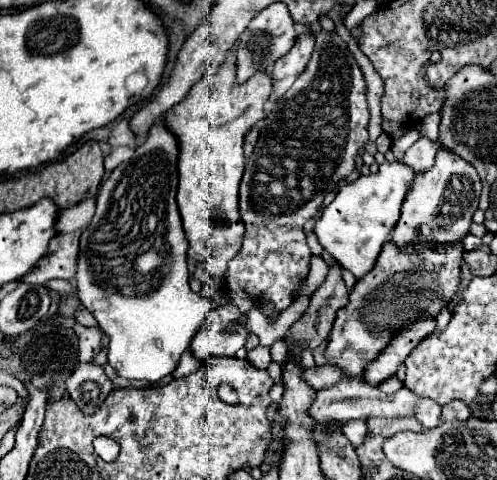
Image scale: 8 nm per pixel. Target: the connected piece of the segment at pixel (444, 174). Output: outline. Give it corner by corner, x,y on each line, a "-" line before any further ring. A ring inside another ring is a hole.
439,149
435,165
429,171
417,175
411,183
411,189
401,207
401,219
391,233
391,241
401,251
407,249
409,243
425,243
427,247
437,249
461,241
469,233
471,217
479,203
479,193
481,181
477,171
467,161
461,161
461,157
453,157
453,153

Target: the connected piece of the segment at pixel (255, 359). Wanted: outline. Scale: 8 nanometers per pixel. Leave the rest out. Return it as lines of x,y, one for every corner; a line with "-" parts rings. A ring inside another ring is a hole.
257,345
255,349
251,349
247,353
247,361
251,365
257,365
257,369
267,369
269,363
273,361
271,359
271,347
265,347
265,345

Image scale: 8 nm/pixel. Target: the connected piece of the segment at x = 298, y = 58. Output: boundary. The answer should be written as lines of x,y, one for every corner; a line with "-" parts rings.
303,31
301,37
297,37
293,49
273,65
271,79
277,81
287,75
299,77
305,71
305,67
311,59
311,53
313,53
313,37
309,37
309,31

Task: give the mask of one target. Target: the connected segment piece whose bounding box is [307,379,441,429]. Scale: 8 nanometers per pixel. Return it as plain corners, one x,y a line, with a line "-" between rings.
341,379
331,387
323,387
315,391
315,401
307,409
309,417
317,423
329,421
351,421
351,419
367,419
367,417
417,417
425,429
433,429
439,425
441,407
435,401
417,401
409,389
399,389
393,395
379,391
379,387
371,387
361,379

